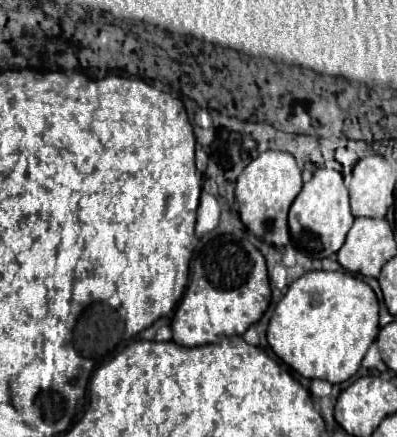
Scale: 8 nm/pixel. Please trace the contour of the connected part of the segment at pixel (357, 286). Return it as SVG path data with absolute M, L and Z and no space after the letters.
M311 270L289 282L287 292L277 302L275 314L269 320L267 340L273 352L301 376L321 378L331 384L339 384L351 378L361 368L361 360L371 342L377 338L377 332L379 332L379 302L367 282L345 270L337 272Z

